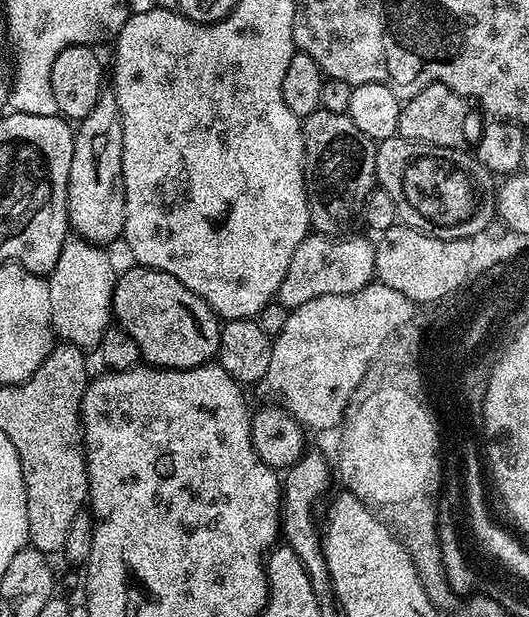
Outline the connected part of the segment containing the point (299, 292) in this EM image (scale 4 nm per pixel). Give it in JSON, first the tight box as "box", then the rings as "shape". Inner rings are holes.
{"box":[277,234,375,310],"shape":[[[311,234],[296,246],[292,262],[288,262],[288,274],[278,287],[277,303],[287,310],[312,302],[320,294],[352,294],[375,279],[374,244],[362,236],[347,235],[345,238]]]}

